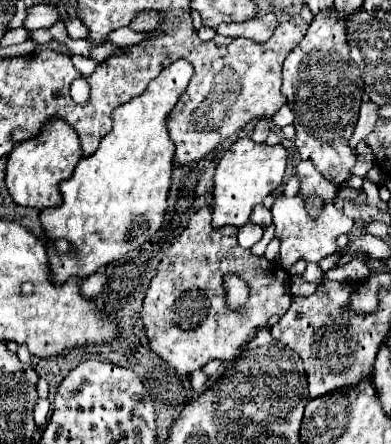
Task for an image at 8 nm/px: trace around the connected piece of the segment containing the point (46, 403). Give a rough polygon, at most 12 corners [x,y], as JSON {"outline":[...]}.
{"outline":[[39,399],[33,418],[43,428],[51,413],[48,399]]}

